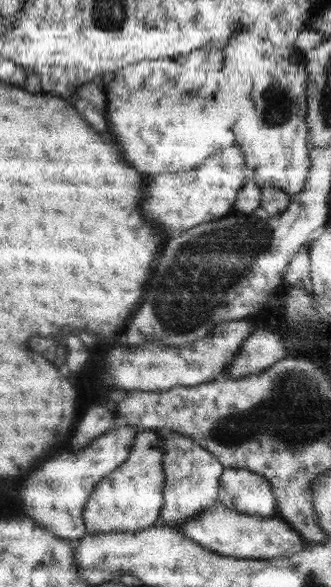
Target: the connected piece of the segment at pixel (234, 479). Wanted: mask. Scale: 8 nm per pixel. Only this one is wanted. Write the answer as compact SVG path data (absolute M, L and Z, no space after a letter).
M242 468L222 469L217 500L242 514L270 517L276 513L270 483L263 476Z

